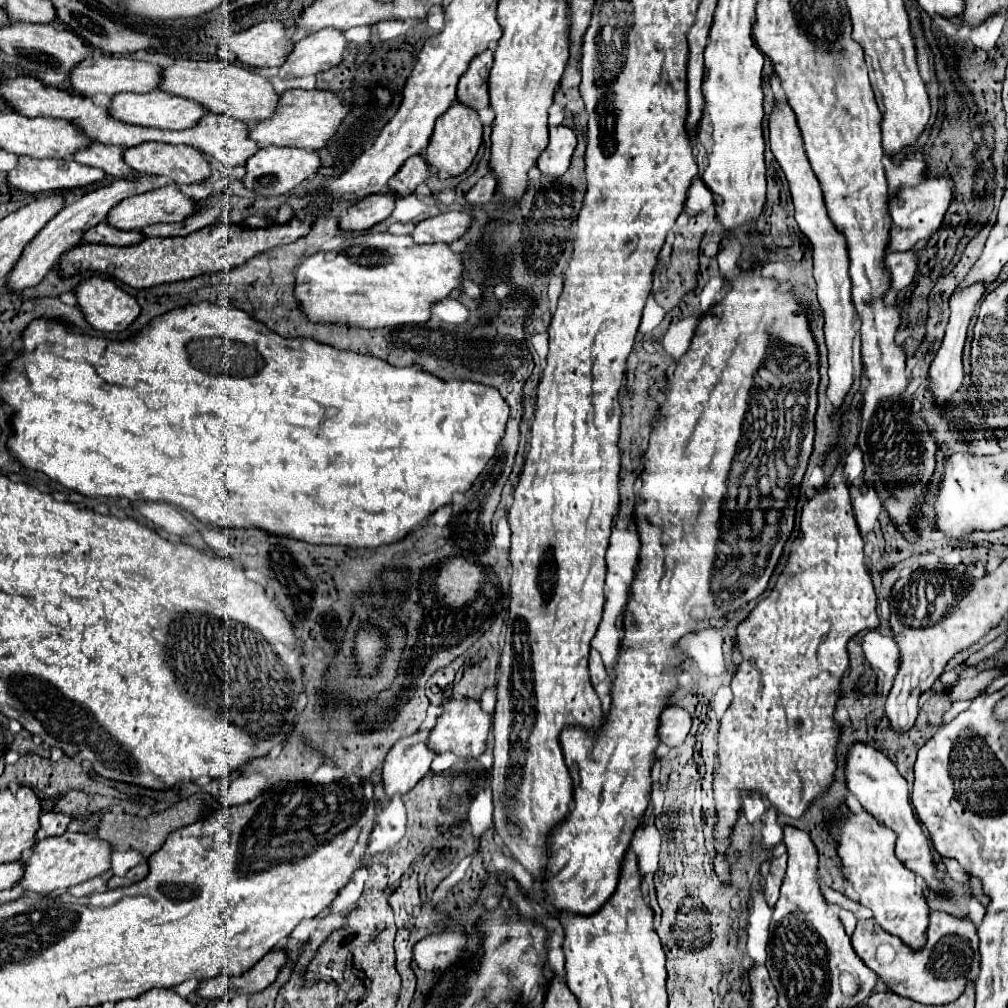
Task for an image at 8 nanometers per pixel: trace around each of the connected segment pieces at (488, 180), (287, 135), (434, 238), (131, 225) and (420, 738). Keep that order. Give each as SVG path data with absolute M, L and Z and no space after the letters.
M485 175L465 193L465 199L471 205L485 205L491 201L493 193L495 193L495 179L493 179L493 175Z
M289 89L279 95L279 109L275 109L275 117L271 121L255 121L247 125L251 139L259 145L277 145L277 147L303 147L303 149L321 149L327 141L337 133L341 119L347 115L347 107L343 107L341 99L333 91L303 91Z
M449 211L449 213L439 213L437 217L423 219L413 225L413 231L409 233L415 243L451 243L457 241L463 231L467 229L471 217L461 211Z
M161 187L119 201L109 213L107 223L121 231L143 229L153 223L183 221L193 213L193 201L177 187Z
M415 733L399 739L383 763L383 791L391 799L415 787L429 771L435 753L427 747L427 733Z

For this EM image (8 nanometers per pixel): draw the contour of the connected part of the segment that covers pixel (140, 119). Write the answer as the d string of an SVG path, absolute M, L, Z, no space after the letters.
M151 91L151 93L117 93L109 101L111 117L119 121L127 121L131 125L147 125L147 127L159 127L159 129L189 129L193 127L207 111L189 99L175 97L163 91Z

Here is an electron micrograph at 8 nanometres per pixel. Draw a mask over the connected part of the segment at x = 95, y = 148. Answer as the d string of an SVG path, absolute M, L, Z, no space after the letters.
M93 141L91 149L83 149L83 153L75 153L75 161L81 165L89 165L89 167L99 167L103 169L107 175L121 179L121 177L133 177L135 171L127 169L123 157L121 157L123 147L117 145L103 145Z

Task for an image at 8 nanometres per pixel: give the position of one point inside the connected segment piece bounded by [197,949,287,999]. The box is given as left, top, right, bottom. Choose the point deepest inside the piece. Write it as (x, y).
(259, 976)

